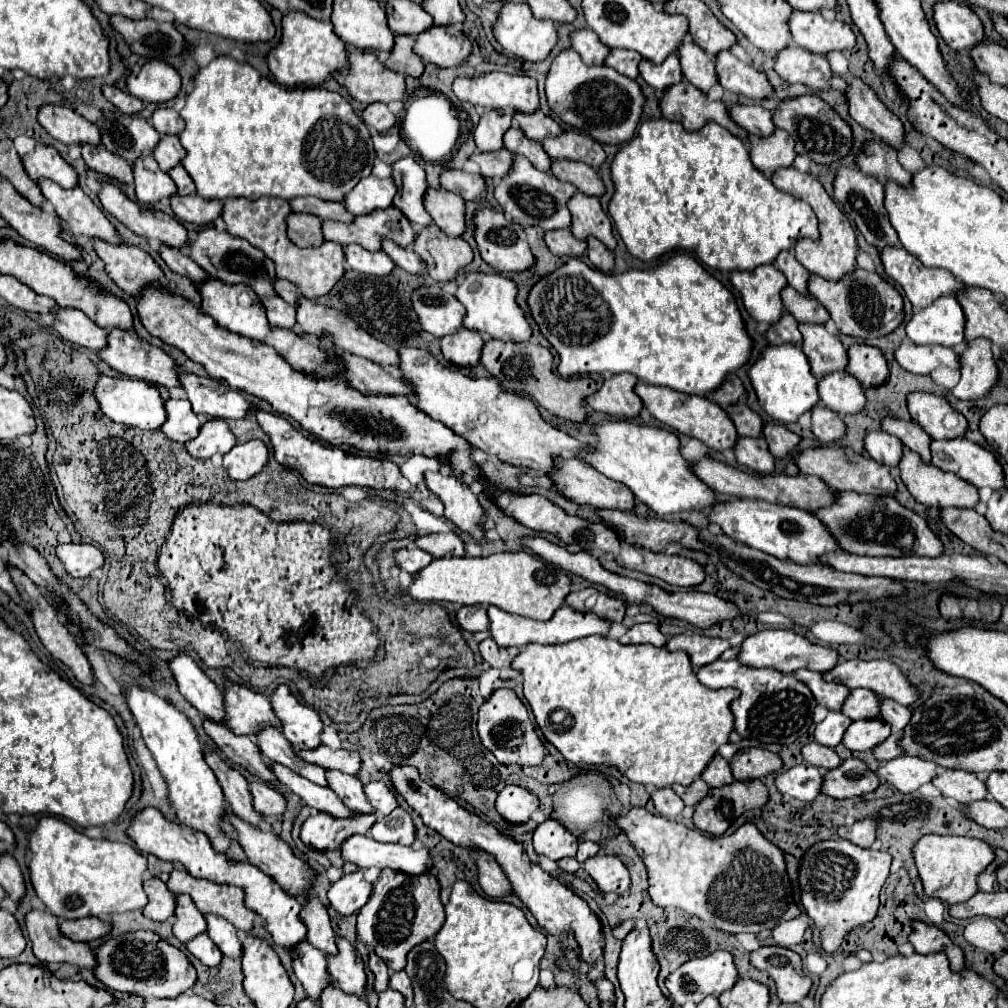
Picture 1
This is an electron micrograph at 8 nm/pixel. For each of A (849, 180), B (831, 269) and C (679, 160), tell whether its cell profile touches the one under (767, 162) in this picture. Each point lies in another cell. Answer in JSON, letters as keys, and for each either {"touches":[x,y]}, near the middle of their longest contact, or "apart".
{"A":"apart","B":{"touches":[778,169]},"C":{"touches":[752,162]}}

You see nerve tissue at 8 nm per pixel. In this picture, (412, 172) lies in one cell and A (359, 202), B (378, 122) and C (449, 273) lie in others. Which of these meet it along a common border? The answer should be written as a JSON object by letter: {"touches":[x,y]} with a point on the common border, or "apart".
{"A":{"touches":[396,190]},"B":"apart","C":{"touches":[424,226]}}

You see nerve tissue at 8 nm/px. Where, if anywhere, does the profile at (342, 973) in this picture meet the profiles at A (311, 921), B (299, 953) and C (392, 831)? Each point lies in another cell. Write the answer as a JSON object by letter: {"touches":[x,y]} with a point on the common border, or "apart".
{"A":{"touches":[336,947]},"B":{"touches":[326,968]},"C":"apart"}

